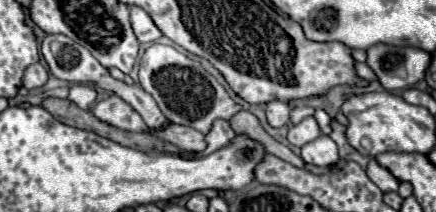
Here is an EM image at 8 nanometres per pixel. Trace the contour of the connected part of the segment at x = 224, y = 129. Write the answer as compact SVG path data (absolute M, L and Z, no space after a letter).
M215 121L213 129L205 135L205 139L209 141L209 149L205 149L205 153L197 153L195 157L203 157L203 155L211 155L213 151L221 149L221 147L227 147L231 141L233 141L235 133L231 129L231 125L227 121Z

